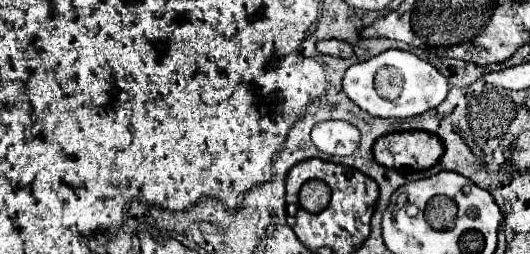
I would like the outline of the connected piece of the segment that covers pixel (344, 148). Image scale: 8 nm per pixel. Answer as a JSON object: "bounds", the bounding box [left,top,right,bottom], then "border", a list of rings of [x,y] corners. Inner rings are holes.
{"bounds":[311,120,359,156],"border":[[[325,120],[315,124],[311,132],[311,140],[319,150],[327,154],[349,156],[359,146],[359,130],[349,122]]]}

